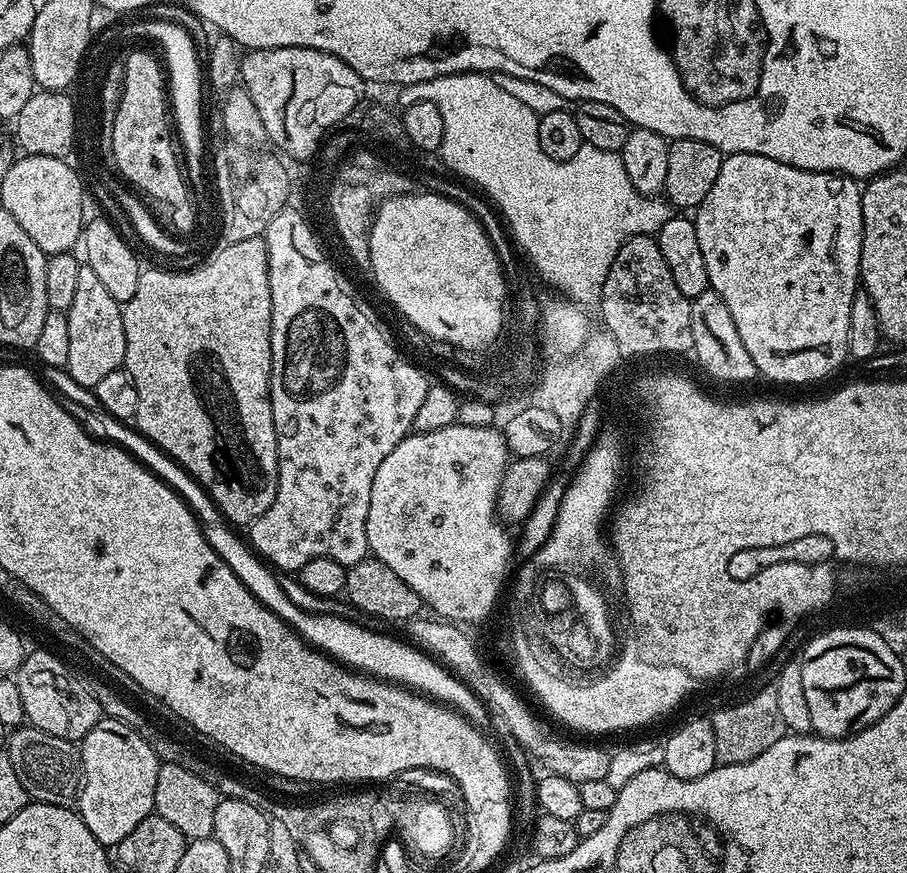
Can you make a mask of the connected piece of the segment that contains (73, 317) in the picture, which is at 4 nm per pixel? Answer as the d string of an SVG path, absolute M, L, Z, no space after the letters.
M82 266L78 270L74 303L66 313L70 326L70 358L67 372L79 386L95 389L106 374L123 368L126 358L126 334L122 305L106 291L106 286L94 275L94 270Z

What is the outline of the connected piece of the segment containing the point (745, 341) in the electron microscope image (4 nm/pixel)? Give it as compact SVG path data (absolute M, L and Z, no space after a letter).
M734 152L725 155L722 170L718 170L718 179L714 181L714 186L710 186L710 194L706 194L699 208L695 209L698 247L702 249L702 259L706 261L708 287L720 295L722 302L726 302L730 314L734 317L734 326L738 326L742 346L746 346L746 354L750 354L761 377L777 380L780 384L808 384L811 380L820 380L823 376L830 375L846 360L850 306L860 284L860 255L864 237L861 191L861 185L857 181L850 176L842 176L839 172L807 172L801 168L786 166L782 162L774 162L774 158L766 158L762 154Z

